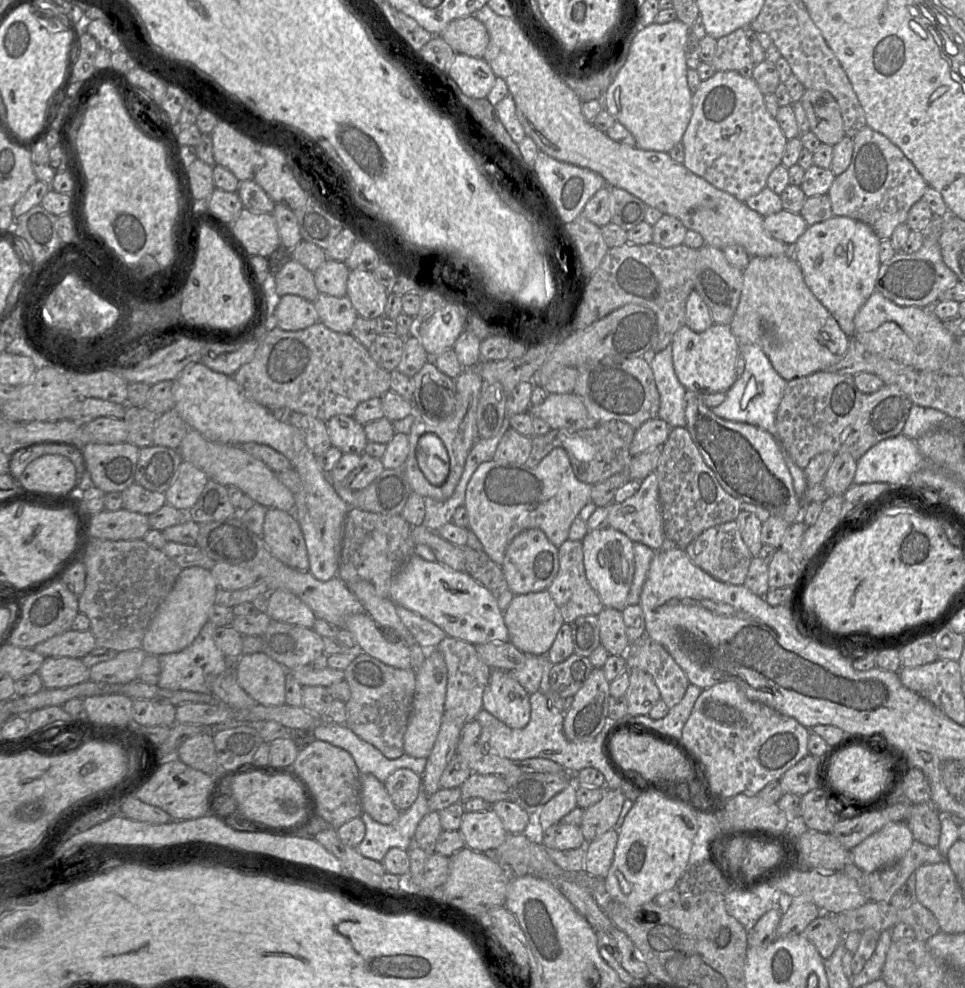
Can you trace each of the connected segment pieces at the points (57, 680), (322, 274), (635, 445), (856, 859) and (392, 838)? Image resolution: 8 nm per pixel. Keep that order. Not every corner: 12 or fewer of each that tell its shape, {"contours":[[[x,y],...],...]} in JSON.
{"contours":[[[46,657],[37,673],[44,688],[90,680],[79,658]],[[327,259],[313,273],[319,293],[345,296],[345,262]],[[656,417],[635,429],[631,457],[661,448],[671,427]],[[906,822],[889,823],[851,850],[873,873],[914,842]],[[421,788],[410,808],[390,824],[362,812],[365,836],[355,847],[382,862],[391,848],[407,850],[429,812]]]}

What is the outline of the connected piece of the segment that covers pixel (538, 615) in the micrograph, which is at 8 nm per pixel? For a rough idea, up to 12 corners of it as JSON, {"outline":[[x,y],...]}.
{"outline":[[548,590],[514,595],[509,641],[546,656],[564,620]]}

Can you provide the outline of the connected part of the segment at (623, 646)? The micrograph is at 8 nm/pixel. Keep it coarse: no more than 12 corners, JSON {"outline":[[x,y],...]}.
{"outline":[[622,611],[597,615],[600,644],[609,655],[629,646]]}

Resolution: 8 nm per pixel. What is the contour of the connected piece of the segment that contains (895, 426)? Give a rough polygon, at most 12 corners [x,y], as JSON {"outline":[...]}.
{"outline":[[850,374],[788,381],[776,439],[805,469],[900,435],[912,401]]}

